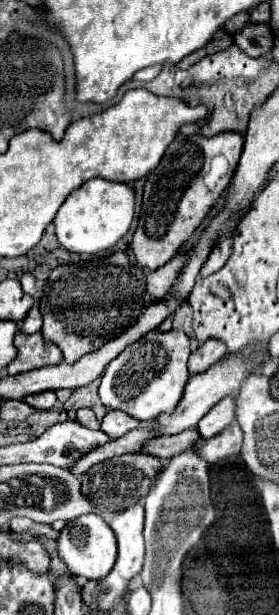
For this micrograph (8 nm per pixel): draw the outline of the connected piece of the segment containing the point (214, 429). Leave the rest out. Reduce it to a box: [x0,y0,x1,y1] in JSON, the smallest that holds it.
[198,397,234,439]

